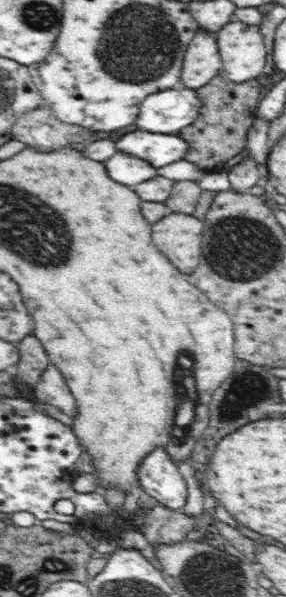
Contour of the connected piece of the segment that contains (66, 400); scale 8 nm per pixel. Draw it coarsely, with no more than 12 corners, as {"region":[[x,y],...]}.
{"region":[[50,363],[35,395],[70,417],[78,406],[62,373]]}

